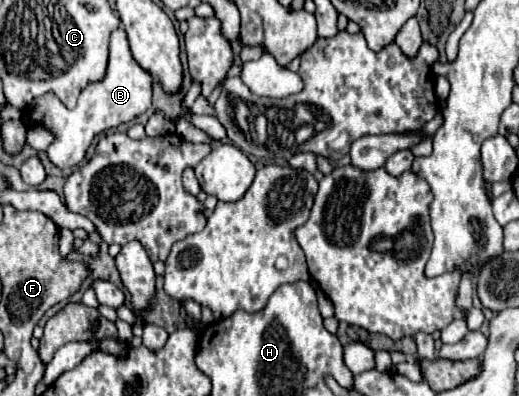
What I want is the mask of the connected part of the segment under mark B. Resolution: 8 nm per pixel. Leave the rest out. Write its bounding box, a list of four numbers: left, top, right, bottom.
[25,28,153,168]

